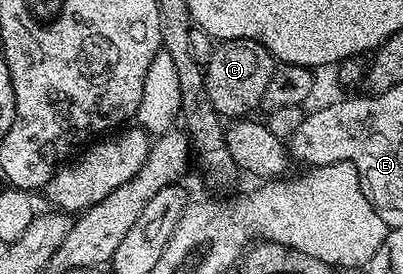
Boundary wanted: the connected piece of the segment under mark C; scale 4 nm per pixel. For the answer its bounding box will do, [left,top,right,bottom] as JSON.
[204,39,275,119]

